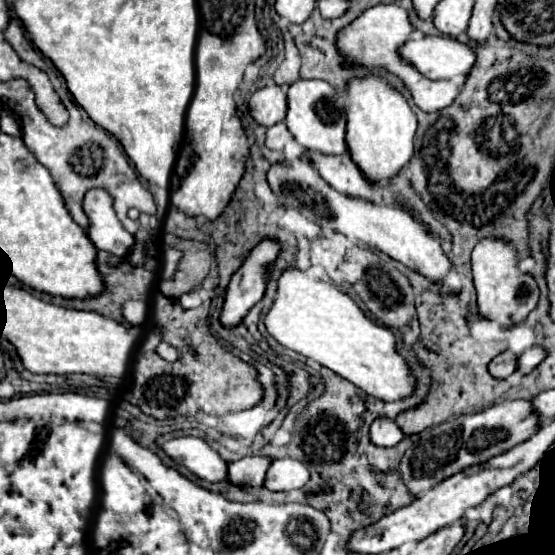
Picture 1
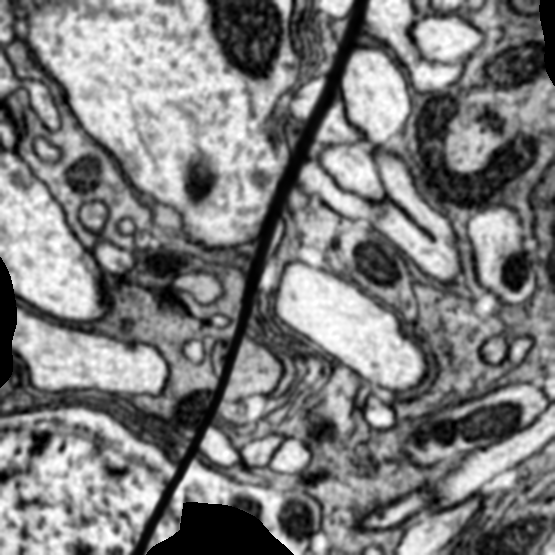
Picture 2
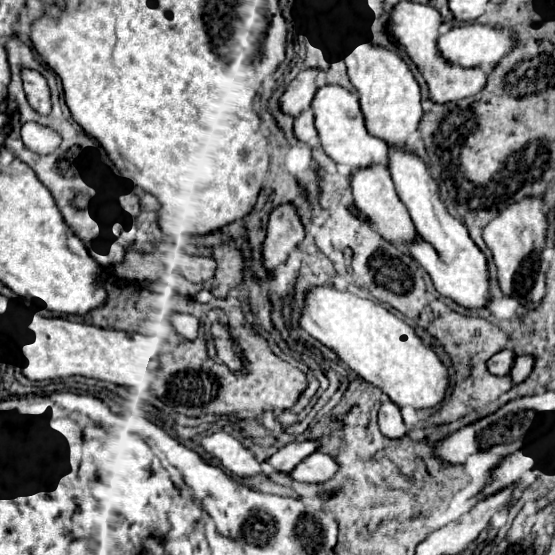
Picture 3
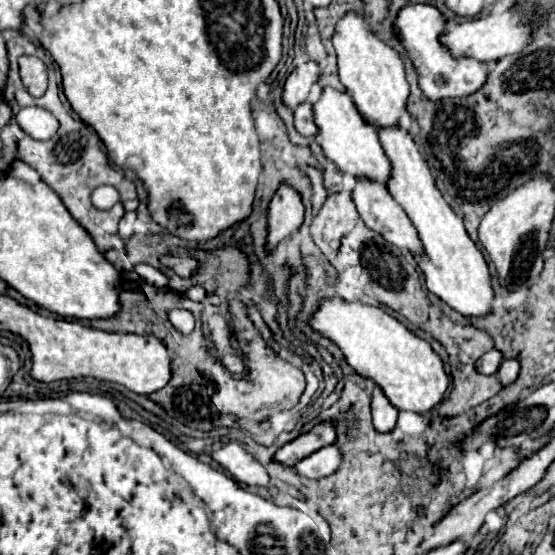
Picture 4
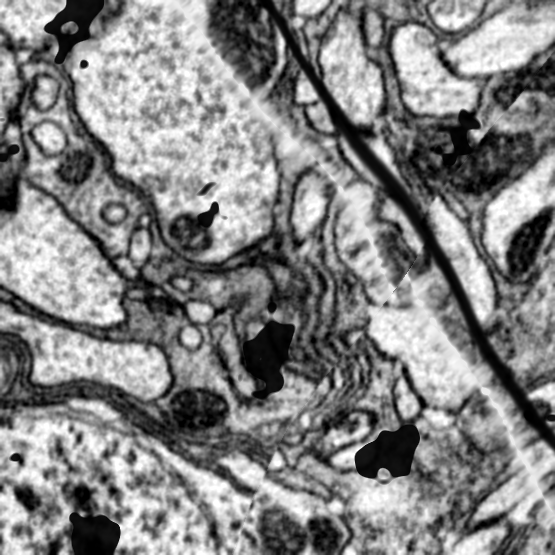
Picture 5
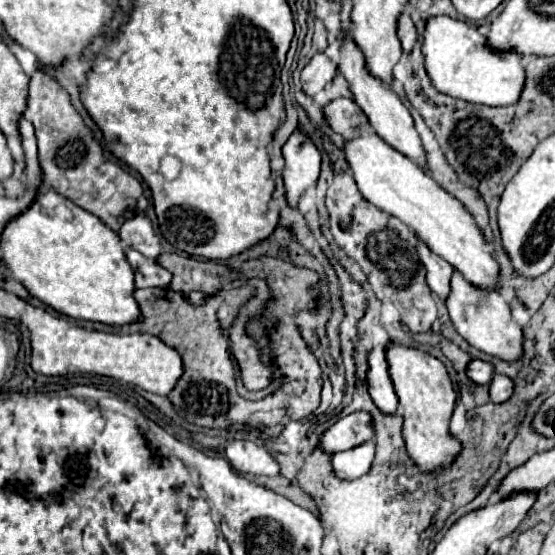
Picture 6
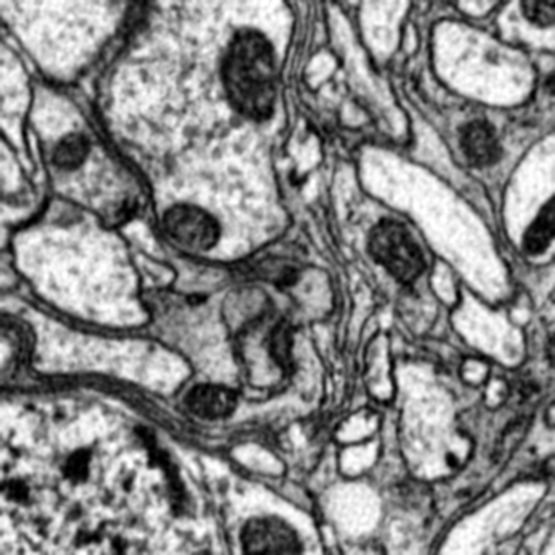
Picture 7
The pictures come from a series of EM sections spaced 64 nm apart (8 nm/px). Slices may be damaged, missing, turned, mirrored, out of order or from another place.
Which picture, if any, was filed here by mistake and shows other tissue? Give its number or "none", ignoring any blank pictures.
none

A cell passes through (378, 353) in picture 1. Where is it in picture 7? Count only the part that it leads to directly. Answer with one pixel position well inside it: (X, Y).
(436, 449)

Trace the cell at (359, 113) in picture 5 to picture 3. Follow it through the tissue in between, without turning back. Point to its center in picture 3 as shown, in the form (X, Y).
(390, 100)

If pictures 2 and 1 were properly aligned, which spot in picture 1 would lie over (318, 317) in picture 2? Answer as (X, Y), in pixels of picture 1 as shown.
(319, 333)

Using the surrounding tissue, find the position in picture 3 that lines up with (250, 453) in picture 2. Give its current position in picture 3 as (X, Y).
(263, 465)

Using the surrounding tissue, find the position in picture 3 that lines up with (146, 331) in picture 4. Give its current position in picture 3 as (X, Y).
(142, 330)

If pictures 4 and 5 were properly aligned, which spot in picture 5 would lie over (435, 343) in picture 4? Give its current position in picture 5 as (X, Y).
(454, 326)

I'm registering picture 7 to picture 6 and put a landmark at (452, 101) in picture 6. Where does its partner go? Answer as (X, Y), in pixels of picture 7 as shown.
(452, 101)

